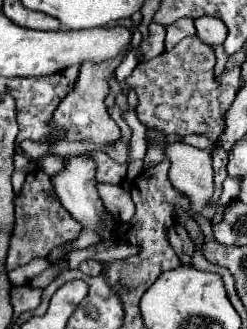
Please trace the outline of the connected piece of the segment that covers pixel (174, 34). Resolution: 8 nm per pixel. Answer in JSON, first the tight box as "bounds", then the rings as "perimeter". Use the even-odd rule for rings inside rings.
{"bounds":[166,18,194,50],"perimeter":[[[180,18],[174,24],[166,26],[166,50],[172,50],[182,38],[194,36],[194,20],[192,18]]]}

